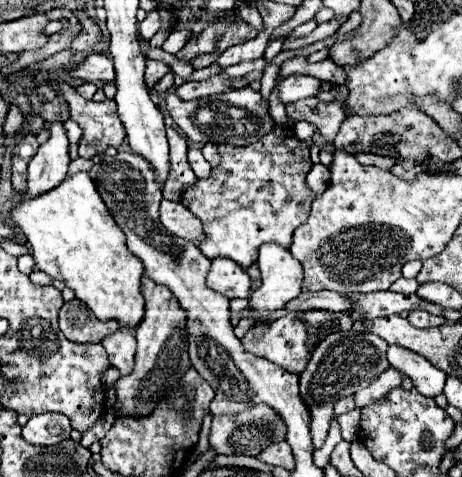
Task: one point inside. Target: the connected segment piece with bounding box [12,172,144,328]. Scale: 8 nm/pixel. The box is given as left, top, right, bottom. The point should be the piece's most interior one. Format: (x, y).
(74, 238)

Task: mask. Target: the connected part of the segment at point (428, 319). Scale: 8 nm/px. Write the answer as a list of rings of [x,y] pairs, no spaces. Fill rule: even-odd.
[[[412,310],[408,316],[408,322],[416,328],[430,328],[430,326],[440,326],[444,322],[444,316],[434,316],[424,310]]]

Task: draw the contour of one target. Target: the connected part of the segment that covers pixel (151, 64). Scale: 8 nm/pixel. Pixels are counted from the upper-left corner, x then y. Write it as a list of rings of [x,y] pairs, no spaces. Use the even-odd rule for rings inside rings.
[[[148,60],[146,62],[146,84],[148,88],[152,88],[164,74],[170,72],[170,66],[162,60]]]

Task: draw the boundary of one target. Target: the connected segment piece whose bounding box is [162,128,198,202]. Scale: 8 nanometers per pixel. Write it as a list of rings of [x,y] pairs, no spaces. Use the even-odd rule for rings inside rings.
[[[168,128],[168,142],[170,142],[170,174],[162,186],[162,196],[172,202],[182,202],[184,190],[188,186],[194,186],[198,178],[194,176],[186,160],[188,144],[182,138],[182,134],[174,128]]]

